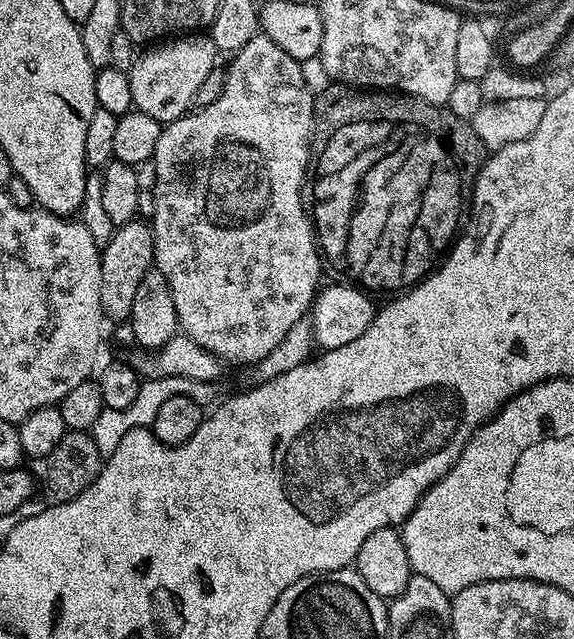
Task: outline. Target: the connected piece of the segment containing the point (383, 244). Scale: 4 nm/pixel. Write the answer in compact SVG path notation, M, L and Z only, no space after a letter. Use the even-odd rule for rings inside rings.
M331 83L324 92L318 96L315 96L314 99L314 123L316 126L316 132L312 137L312 181L314 177L314 209L312 205L312 224L314 226L314 231L316 234L316 240L318 243L318 247L321 253L321 256L325 258L327 262L330 261L335 265L336 268L339 269L340 272L343 273L345 280L347 282L353 283L355 286L361 287L363 290L371 291L370 289L375 289L376 292L382 293L385 289L398 289L394 291L405 291L415 285L418 284L419 281L422 280L423 277L426 276L427 273L431 272L439 264L440 258L449 250L452 242L455 240L456 234L460 229L460 221L458 225L459 217L462 217L462 209L458 205L458 188L462 186L464 183L464 173L468 171L468 187L473 190L474 187L474 179L478 176L479 168L484 160L484 146L482 144L482 140L474 134L474 126L471 124L469 120L463 119L461 117L457 117L454 113L451 113L450 110L446 107L439 107L437 105L430 105L427 101L419 101L417 97L412 97L409 95L395 95L390 91L363 91L357 87L351 87L349 85L343 85L341 83ZM380 159L380 187L378 189L366 189L368 193L366 193L366 197L362 197L362 193L360 195L352 195L348 189L346 189L346 177L350 175L350 179L356 175L356 173L360 173L358 177L362 177L364 175L364 171L362 169L368 169L372 163L376 163Z

